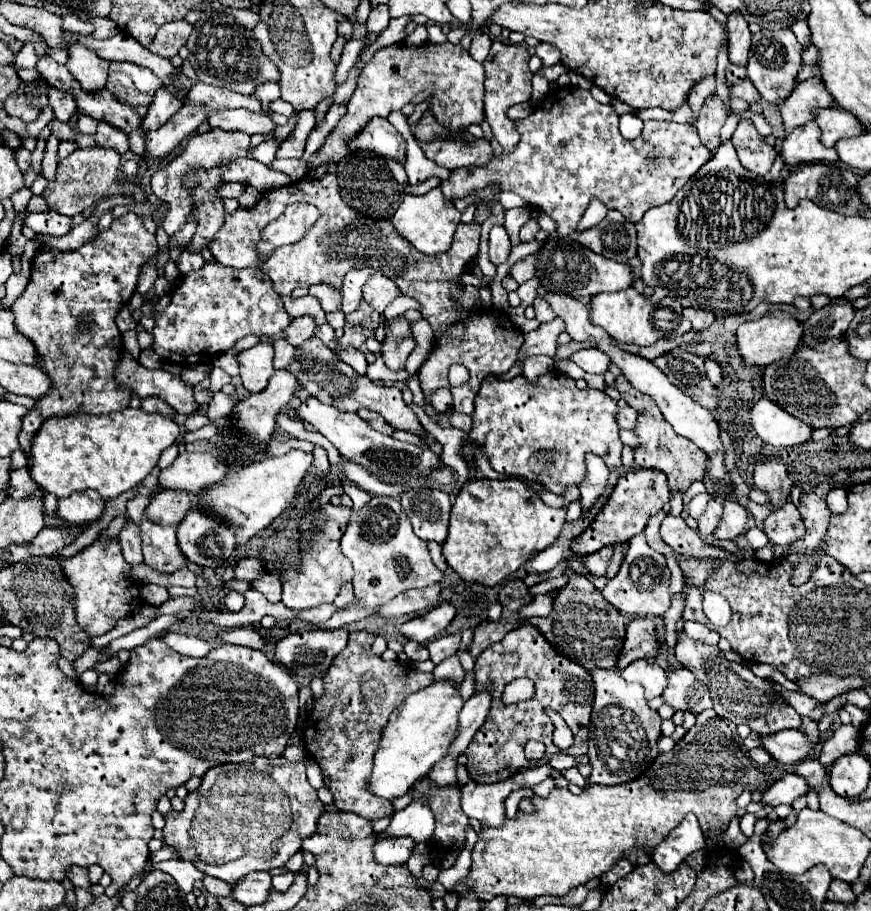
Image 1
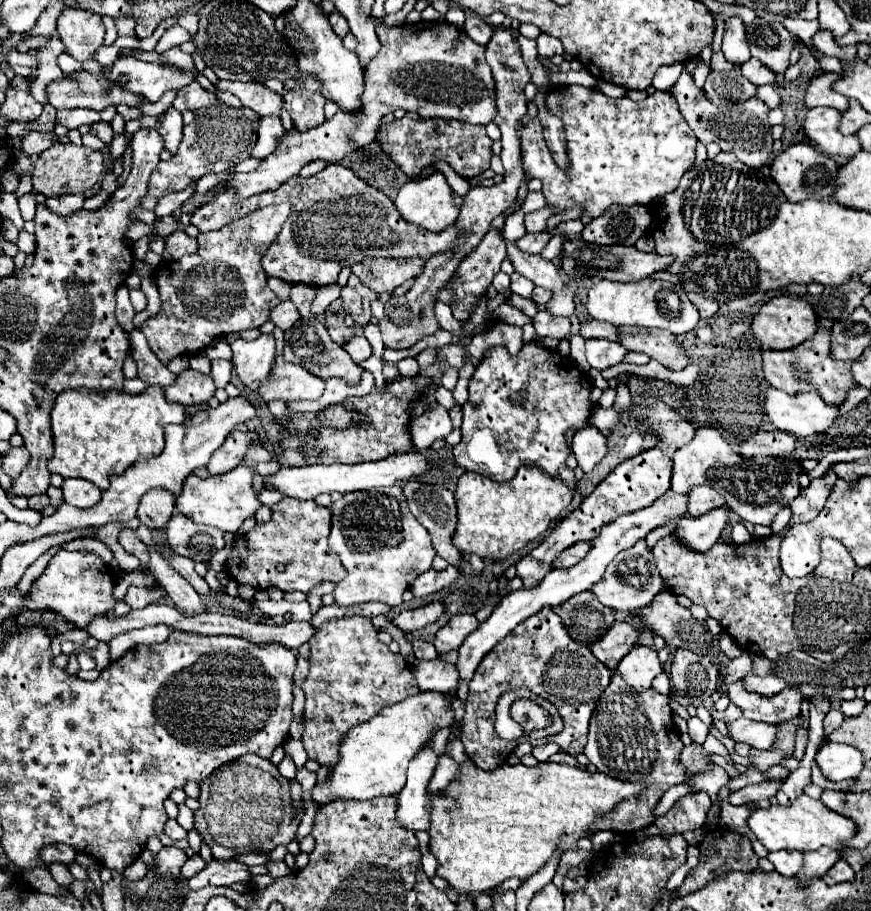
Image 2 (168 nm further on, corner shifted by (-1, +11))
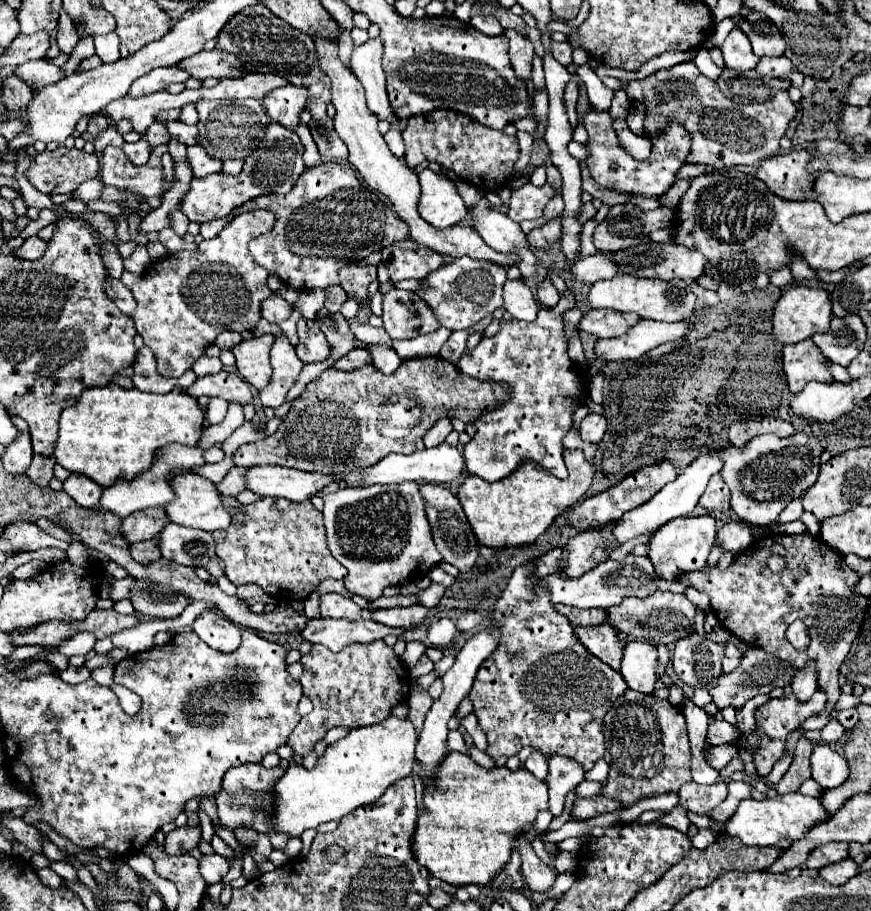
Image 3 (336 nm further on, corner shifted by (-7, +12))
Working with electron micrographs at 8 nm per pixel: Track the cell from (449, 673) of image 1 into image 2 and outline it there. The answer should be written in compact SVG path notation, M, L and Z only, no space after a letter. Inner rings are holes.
M441 658L435 660L415 660L411 664L411 670L417 678L417 684L421 690L435 690L435 692L451 692L459 686L457 668L451 662L445 662Z

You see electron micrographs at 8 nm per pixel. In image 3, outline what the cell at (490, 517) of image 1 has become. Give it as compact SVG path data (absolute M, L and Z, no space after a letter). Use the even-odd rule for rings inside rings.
M567 449L567 479L557 479L537 463L525 463L511 477L489 483L475 475L469 475L461 485L457 497L461 507L479 539L487 547L513 547L533 543L565 509L573 507L589 489L595 467L585 459L581 449Z

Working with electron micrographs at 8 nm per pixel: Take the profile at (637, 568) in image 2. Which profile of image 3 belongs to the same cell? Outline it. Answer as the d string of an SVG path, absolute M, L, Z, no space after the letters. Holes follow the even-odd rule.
M627 555L625 561L617 563L617 561L605 561L599 563L597 567L593 567L589 573L585 573L579 579L573 577L561 577L559 573L547 575L543 579L543 589L549 591L549 599L551 603L563 603L563 605L571 605L571 607L597 607L597 609L607 609L611 605L621 603L625 597L633 595L633 597L647 597L653 591L661 589L661 591L673 591L673 593L685 593L683 585L677 583L669 583L663 581L655 569L653 563L647 557L637 557L637 555Z

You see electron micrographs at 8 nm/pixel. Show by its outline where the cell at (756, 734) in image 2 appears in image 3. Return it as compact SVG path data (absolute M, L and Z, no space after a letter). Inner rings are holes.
M717 719L717 721L709 723L705 737L707 737L709 745L723 745L723 743L733 741L735 733L737 733L737 725L731 725L723 719Z

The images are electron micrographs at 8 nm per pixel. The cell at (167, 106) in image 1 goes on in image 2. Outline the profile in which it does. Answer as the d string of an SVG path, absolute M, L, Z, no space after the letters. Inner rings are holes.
M175 108L165 110L159 116L139 116L135 120L129 120L125 124L125 132L127 134L135 134L141 128L157 128L157 132L161 132L163 140L165 140L165 148L175 154L177 146L181 142L181 130L183 130L183 120L181 120L181 112L177 112Z

